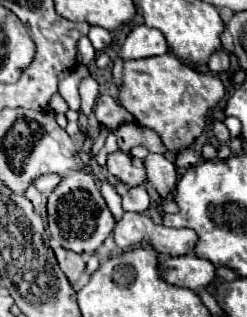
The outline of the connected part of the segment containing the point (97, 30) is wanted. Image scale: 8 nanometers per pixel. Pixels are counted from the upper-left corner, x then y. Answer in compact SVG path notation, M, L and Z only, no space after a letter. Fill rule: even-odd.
M92 27L90 33L88 33L88 39L92 41L92 45L94 45L96 51L102 51L104 47L108 47L108 45L112 43L110 31L106 31L106 29L102 29L102 27Z

